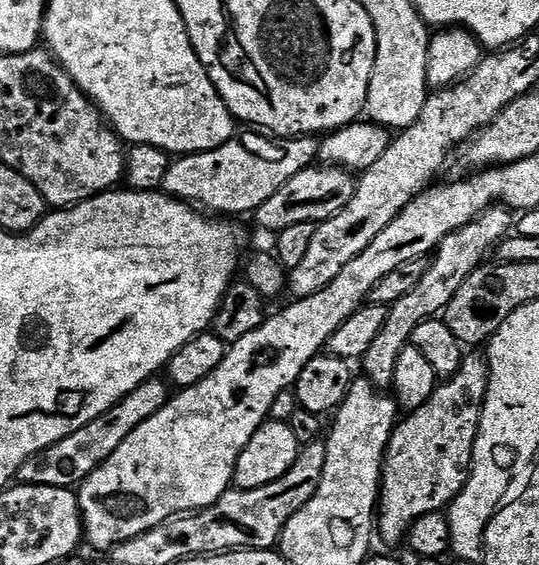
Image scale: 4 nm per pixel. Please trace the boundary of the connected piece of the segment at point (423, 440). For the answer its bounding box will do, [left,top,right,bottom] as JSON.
[376,352,490,545]

